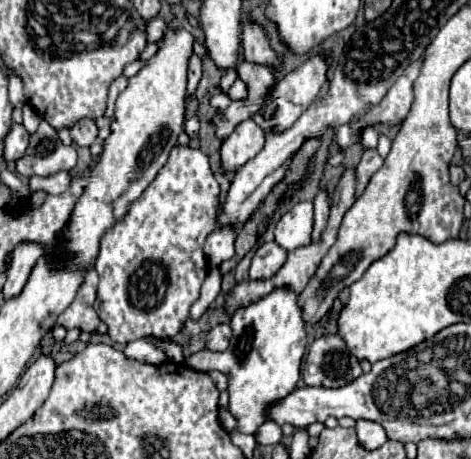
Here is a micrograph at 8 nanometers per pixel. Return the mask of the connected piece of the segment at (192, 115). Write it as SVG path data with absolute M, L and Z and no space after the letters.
M187 104L187 112L185 112L185 134L193 140L200 130L200 120L197 116L197 106Z

